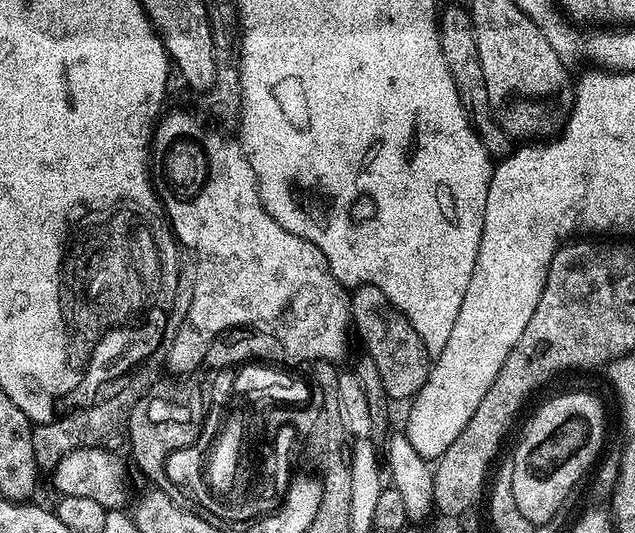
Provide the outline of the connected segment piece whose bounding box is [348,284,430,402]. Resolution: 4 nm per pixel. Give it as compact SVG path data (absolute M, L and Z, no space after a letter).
M362 284L351 289L348 305L352 311L352 328L355 335L356 332L360 335L372 359L371 367L382 378L388 399L392 402L411 401L426 382L430 367L430 357L424 349L422 338L418 338L418 330L414 330L412 323L393 306L386 294L382 294L382 290L378 290L378 286Z

